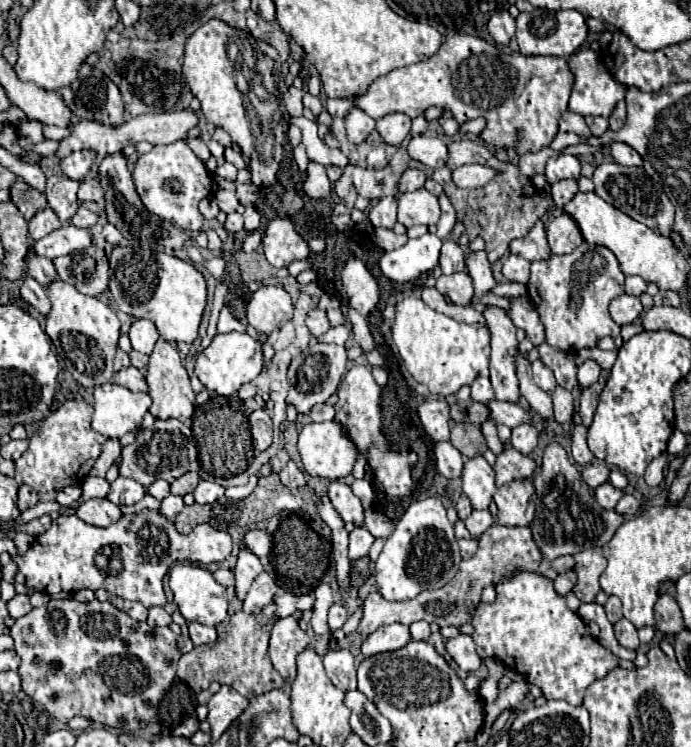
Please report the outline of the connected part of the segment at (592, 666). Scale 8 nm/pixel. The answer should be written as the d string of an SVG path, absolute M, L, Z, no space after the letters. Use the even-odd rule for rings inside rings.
M519 573L517 577L499 583L495 603L479 603L471 615L471 625L475 627L473 641L477 645L479 657L485 659L495 655L499 661L515 669L519 675L525 675L529 683L539 687L545 699L563 699L569 705L581 705L585 689L593 681L603 679L611 669L619 667L619 657L587 633L581 617L565 605L565 597L559 597L555 593L553 581L545 579L539 573Z

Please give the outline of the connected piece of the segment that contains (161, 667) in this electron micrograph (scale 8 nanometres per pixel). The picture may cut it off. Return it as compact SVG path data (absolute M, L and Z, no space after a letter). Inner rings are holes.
M35 592L30 597L30 603L33 608L39 607L39 609L31 609L31 613L19 617L15 621L15 625L11 627L11 637L15 639L15 651L21 655L21 667L19 667L19 675L21 675L21 685L23 685L23 691L35 699L37 703L41 703L53 717L57 717L59 721L67 723L71 717L75 715L81 715L81 717L87 717L91 719L93 723L103 723L107 727L119 727L123 731L137 731L137 729L143 729L149 719L157 713L157 707L159 707L159 701L163 699L165 691L171 688L171 683L176 680L177 661L181 659L181 655L189 653L193 649L193 643L189 636L177 635L169 629L169 627L149 627L147 623L139 623L139 621L133 621L127 613L119 611L117 607L113 607L109 601L107 603L101 603L97 599L89 601L89 603L79 603L75 599L59 599L59 601L50 601L49 595L43 592Z

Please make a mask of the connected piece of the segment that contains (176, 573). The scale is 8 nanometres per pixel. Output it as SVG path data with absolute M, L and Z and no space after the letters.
M175 563L169 571L169 587L173 591L173 597L181 615L187 621L197 621L201 625L219 625L227 617L225 587L213 579L211 571L191 563Z

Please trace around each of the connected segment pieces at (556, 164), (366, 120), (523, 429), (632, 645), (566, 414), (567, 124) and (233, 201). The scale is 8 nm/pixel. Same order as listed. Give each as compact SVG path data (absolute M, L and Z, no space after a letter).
M557 155L557 157L547 161L545 175L547 175L548 185L543 191L549 192L553 183L557 183L557 181L579 179L579 173L581 173L581 163L579 163L577 157L573 157L573 155Z
M353 107L349 111L349 115L345 119L345 125L347 125L347 139L355 145L363 143L371 135L371 131L375 129L375 121L357 107Z
M519 425L513 429L513 437L511 437L511 445L521 451L523 455L529 455L535 447L537 447L537 429L533 425Z
M621 619L621 621L617 621L613 627L615 627L615 637L617 637L617 641L619 641L621 647L631 649L631 651L635 651L635 649L639 647L637 629L635 629L635 625L633 625L631 621Z
M557 387L553 393L553 415L557 423L569 423L573 417L573 395L565 387Z
M565 111L561 121L559 121L559 129L561 131L571 131L571 133L577 133L581 135L583 139L589 139L591 137L591 131L583 119L583 115L577 115L577 113L571 113L571 111Z
M221 189L217 191L217 201L219 201L219 209L225 211L225 213L233 213L237 207L239 207L239 201L235 197L235 191L227 191L227 189Z

